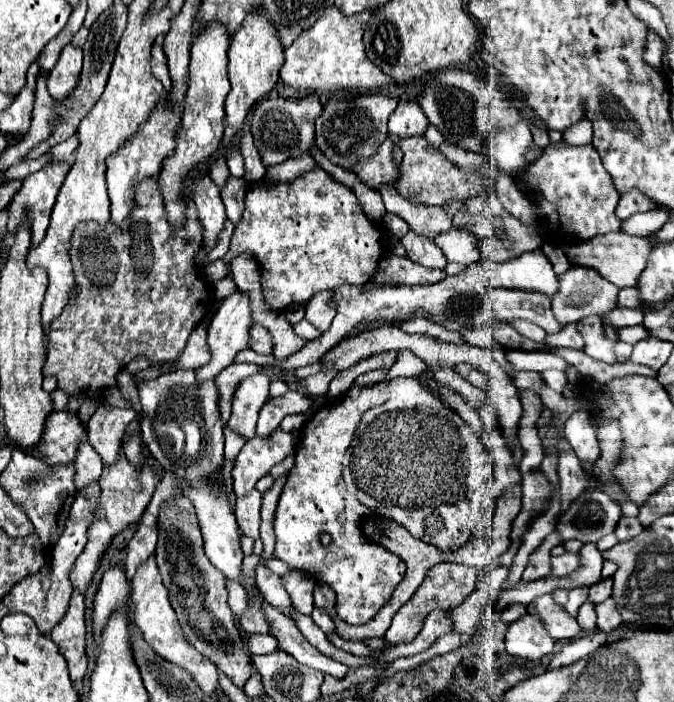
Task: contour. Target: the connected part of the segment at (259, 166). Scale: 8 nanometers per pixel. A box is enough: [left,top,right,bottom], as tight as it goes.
[239,131,265,183]

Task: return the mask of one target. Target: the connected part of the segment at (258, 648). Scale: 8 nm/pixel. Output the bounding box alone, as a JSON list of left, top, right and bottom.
[249,635,277,653]

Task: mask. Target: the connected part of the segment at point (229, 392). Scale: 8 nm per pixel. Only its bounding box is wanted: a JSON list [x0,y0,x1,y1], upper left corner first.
[215,363,261,421]

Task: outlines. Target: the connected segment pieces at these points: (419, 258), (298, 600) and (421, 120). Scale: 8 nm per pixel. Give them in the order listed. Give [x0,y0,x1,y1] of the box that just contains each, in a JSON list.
[[401,231,447,269],[283,571,315,615],[389,101,429,139]]

